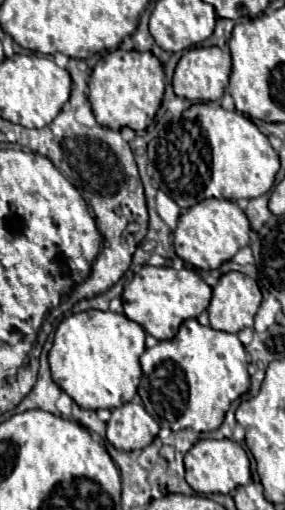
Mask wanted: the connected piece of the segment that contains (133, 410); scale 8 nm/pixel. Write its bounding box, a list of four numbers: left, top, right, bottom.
[106,402,158,450]

